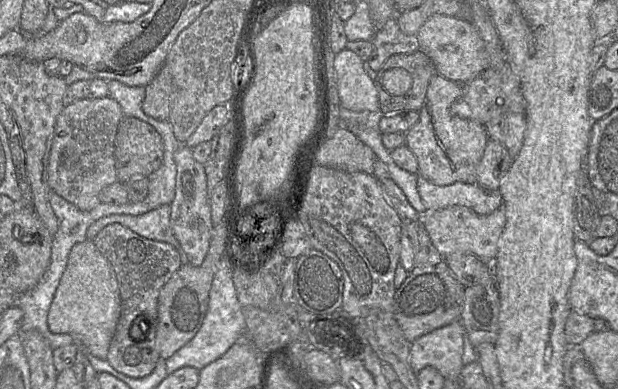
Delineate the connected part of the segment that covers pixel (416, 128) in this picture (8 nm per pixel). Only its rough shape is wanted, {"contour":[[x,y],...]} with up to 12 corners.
{"contour":[[434,74],[405,133],[418,176],[476,184],[489,139],[452,114],[462,84]]}

